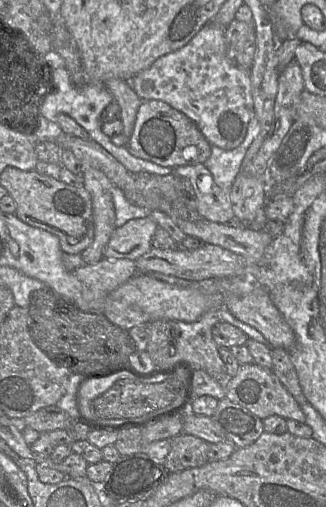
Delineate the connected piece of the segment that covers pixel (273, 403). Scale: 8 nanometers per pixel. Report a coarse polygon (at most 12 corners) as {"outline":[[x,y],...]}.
{"outline":[[240,366],[226,397],[262,420],[305,423],[302,407],[270,369]]}

